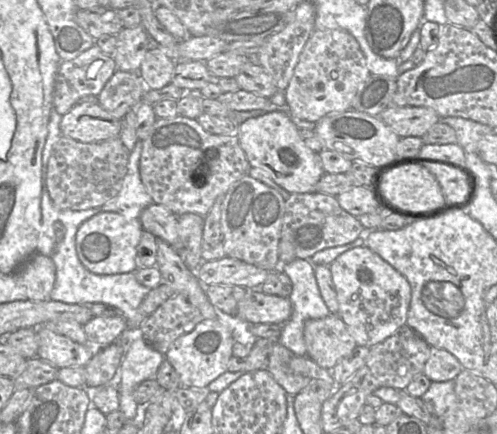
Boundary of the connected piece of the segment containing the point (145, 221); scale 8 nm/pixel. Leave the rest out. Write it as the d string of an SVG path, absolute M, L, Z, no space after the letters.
M151 204L145 208L138 219L143 231L147 231L158 240L163 240L181 249L177 232L177 216L162 205Z

